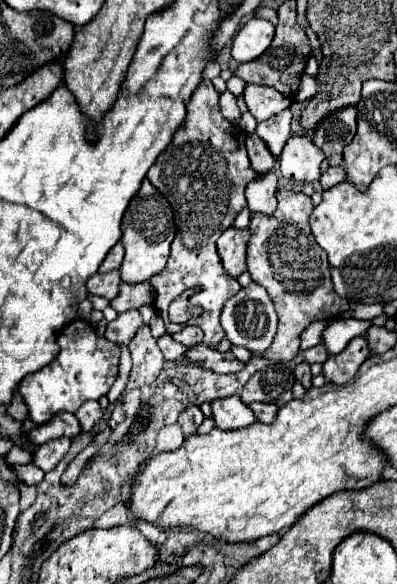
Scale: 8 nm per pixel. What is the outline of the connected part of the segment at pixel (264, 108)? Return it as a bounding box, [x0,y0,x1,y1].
[243,84,291,122]

